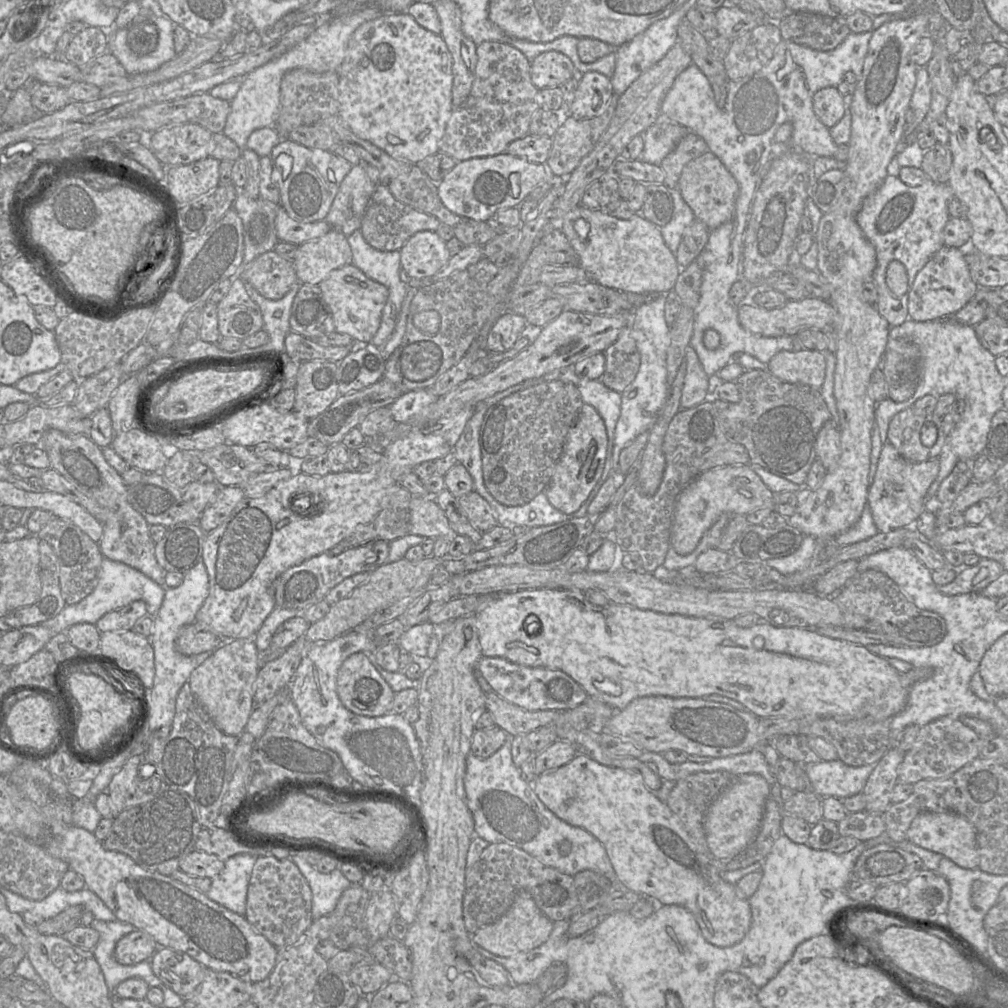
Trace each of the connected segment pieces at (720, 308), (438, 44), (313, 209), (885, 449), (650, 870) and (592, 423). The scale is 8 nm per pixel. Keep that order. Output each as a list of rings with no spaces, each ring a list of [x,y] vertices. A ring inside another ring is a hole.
[[[740,182],[739,195],[736,200],[733,218],[714,230],[710,230],[706,246],[695,262],[702,268],[702,283],[700,298],[694,309],[694,327],[689,346],[696,352],[704,372],[708,375],[717,374],[723,367],[733,360],[733,355],[738,353],[749,354],[759,361],[768,362],[781,351],[793,351],[793,337],[764,337],[752,334],[745,330],[739,323],[738,306],[729,298],[731,286],[738,281],[739,263],[742,259],[744,233],[748,223],[750,198],[742,219],[740,211],[741,202],[745,198],[745,185]],[[708,329],[716,330],[720,334],[721,342],[717,349],[709,350],[704,345],[704,333]]]
[[[407,12],[383,13],[355,30],[337,73],[338,115],[355,135],[391,157],[412,164],[439,152],[439,143],[454,109],[452,56],[440,35],[420,26]]]
[[[282,139],[272,149],[269,157],[273,166],[271,180],[280,189],[279,205],[292,219],[300,223],[325,220],[341,182],[353,166],[331,151],[307,148],[288,139]],[[281,154],[285,154],[292,159],[292,168],[286,178],[283,178],[281,171],[274,162]]]
[[[890,443],[883,444],[877,470],[867,496],[867,504],[879,532],[888,533],[898,528],[913,526],[925,510],[927,491],[937,478],[939,469],[938,459],[910,462],[903,458]]]
[[[576,755],[569,763],[554,770],[547,770],[537,776],[533,784],[533,790],[542,803],[558,818],[572,826],[585,829],[602,843],[617,875],[617,879],[622,886],[652,899],[658,905],[679,905],[684,907],[694,916],[704,939],[714,946],[721,948],[730,947],[744,938],[752,922],[752,910],[749,899],[742,896],[735,885],[722,879],[720,873],[710,863],[708,857],[699,851],[697,844],[685,830],[679,817],[671,811],[666,802],[660,801],[656,793],[650,791],[645,786],[640,775],[622,768],[605,766],[585,755]]]
[[[585,404],[569,431],[552,478],[545,489],[549,503],[565,514],[576,512],[602,476],[608,445],[605,424],[596,409]]]

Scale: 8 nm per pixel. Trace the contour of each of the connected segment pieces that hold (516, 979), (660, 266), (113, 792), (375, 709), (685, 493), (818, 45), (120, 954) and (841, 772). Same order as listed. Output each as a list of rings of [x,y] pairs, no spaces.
[[[571,919],[555,921],[548,940],[530,951],[520,952],[509,957],[500,957],[473,943],[473,947],[486,958],[495,960],[509,973],[512,983],[527,984],[536,980],[554,963],[565,962],[569,956],[569,944],[581,936],[570,938],[567,935]]]
[[[580,205],[564,215],[561,231],[577,253],[579,265],[586,271],[590,280],[625,293],[668,293],[673,290],[681,271],[676,256],[665,244],[660,227],[645,219],[640,213],[623,220],[610,216],[603,210],[590,210]]]
[[[144,753],[130,757],[110,781],[107,794],[110,797],[113,819],[125,809],[145,804],[160,792],[161,778],[156,773],[143,779],[139,776]]]
[[[362,652],[342,663],[336,686],[341,703],[354,714],[367,717],[389,713],[395,694]]]
[[[729,465],[709,469],[691,481],[677,498],[671,531],[671,548],[679,555],[695,550],[704,533],[723,513],[746,516],[766,507],[773,507],[773,492],[748,465]]]
[[[791,12],[777,22],[782,39],[819,51],[839,46],[851,33],[844,18],[810,12]]]
[[[135,929],[118,940],[114,949],[114,957],[120,964],[134,965],[150,960],[157,949],[156,941],[149,934]]]
[[[842,760],[819,761],[816,763],[802,764],[810,781],[810,789],[820,797],[845,798],[862,792],[866,781],[873,771],[874,765],[859,767],[845,764]]]

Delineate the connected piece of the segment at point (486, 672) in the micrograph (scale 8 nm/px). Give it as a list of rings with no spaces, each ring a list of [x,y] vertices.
[[[482,656],[478,671],[496,694],[527,711],[565,711],[582,704],[589,695],[574,679],[561,670],[528,667],[500,657]]]

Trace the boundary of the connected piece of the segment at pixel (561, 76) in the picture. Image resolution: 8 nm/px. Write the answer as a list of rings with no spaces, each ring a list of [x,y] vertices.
[[[556,51],[539,54],[530,66],[531,80],[539,90],[560,87],[573,77],[574,70],[572,61]]]

